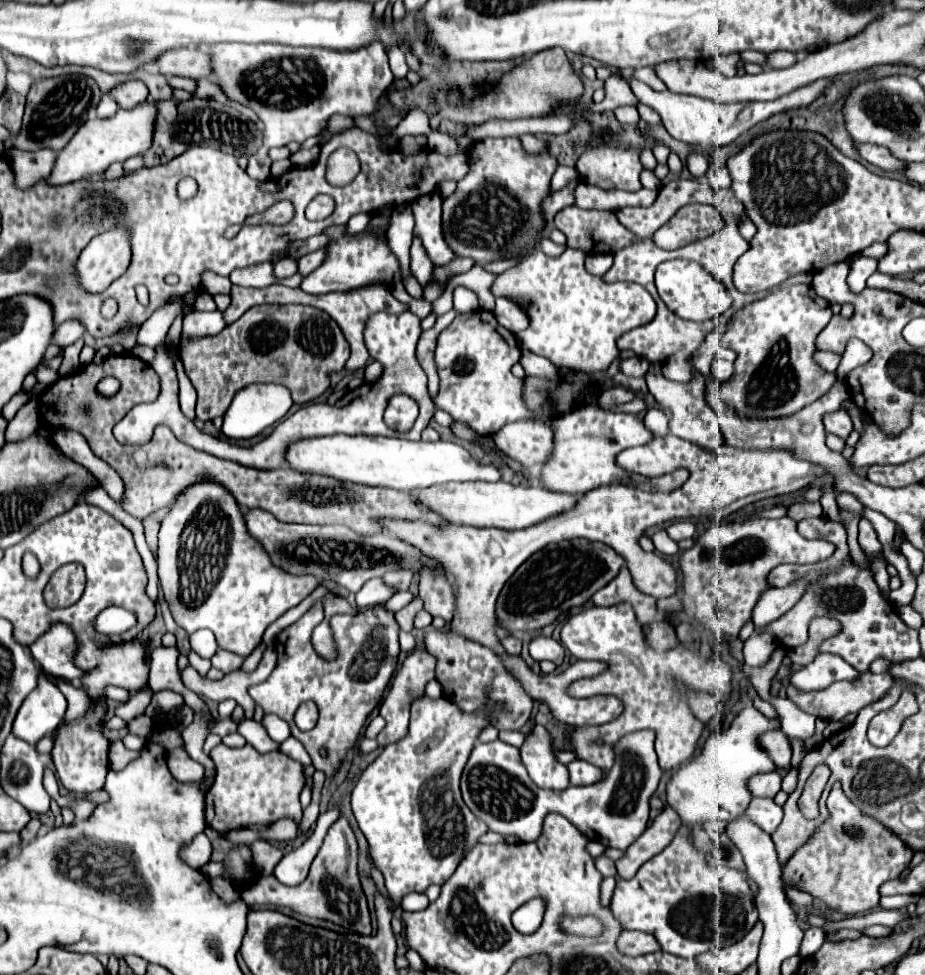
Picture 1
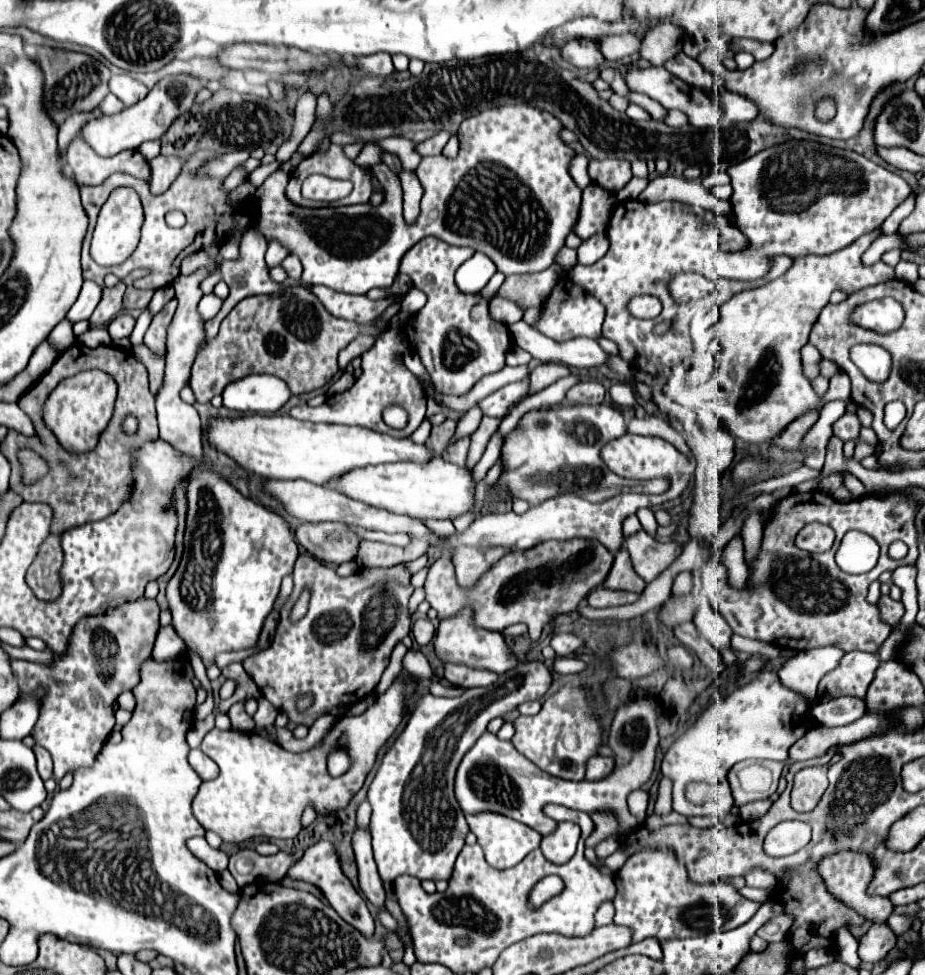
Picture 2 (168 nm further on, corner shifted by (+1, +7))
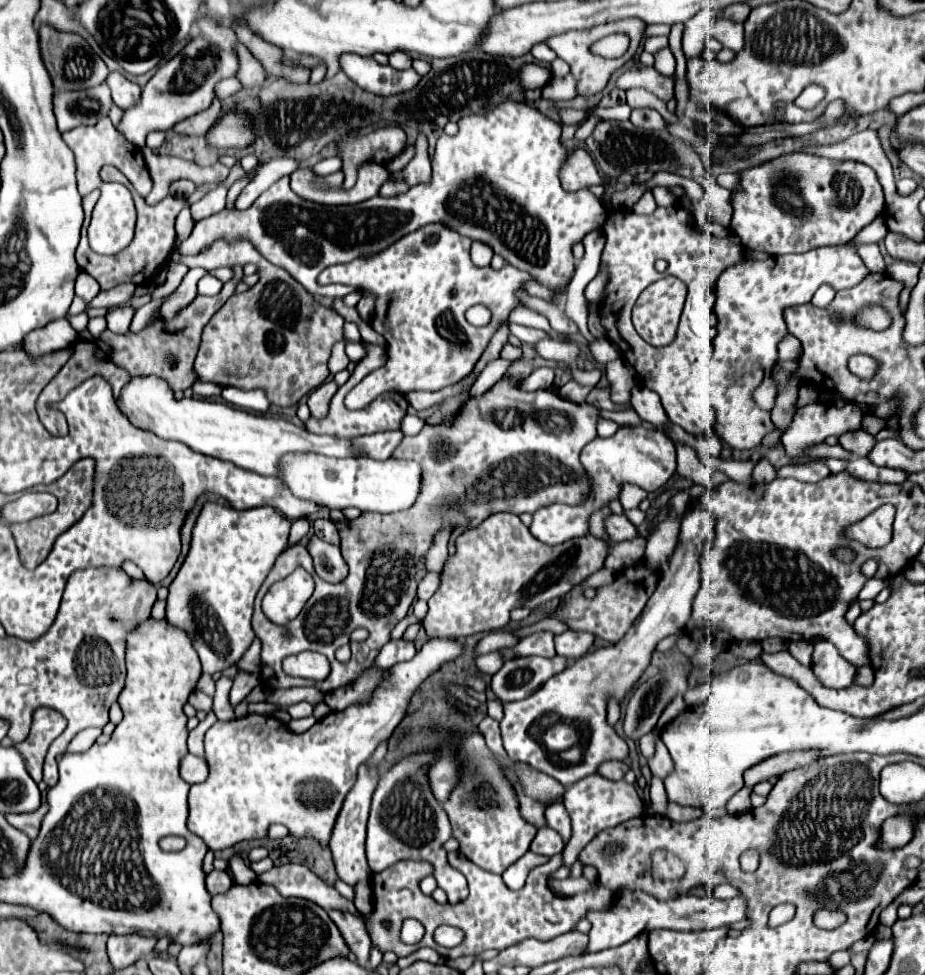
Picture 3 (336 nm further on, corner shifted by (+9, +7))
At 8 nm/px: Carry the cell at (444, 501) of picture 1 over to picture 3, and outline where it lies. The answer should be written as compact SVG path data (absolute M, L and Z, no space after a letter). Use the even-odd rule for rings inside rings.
M285 453L277 465L277 479L281 479L287 489L305 501L315 501L329 509L357 507L359 511L375 513L395 513L409 509L415 503L421 467L415 461L405 459L331 459L317 453Z

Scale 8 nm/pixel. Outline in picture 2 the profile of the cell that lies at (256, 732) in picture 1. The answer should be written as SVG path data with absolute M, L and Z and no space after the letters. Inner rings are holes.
M261 697L261 699L259 699L259 709L257 709L257 713L253 715L255 727L267 727L267 725L273 725L277 713L279 713L279 711L273 709L273 705L269 705L269 701L265 701L265 699Z

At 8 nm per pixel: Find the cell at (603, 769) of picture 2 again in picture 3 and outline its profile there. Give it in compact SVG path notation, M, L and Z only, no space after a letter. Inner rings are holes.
M607 761L607 763L601 765L601 769L599 769L599 773L601 773L603 777L613 779L613 781L623 779L627 771L629 771L629 767L627 767L625 763L621 763L621 761Z

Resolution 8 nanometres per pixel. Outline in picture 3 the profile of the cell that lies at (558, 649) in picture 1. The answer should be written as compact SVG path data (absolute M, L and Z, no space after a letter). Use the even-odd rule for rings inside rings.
M565 631L555 637L555 649L557 655L567 657L567 659L579 659L589 651L593 645L595 637L593 633L583 633L583 631Z

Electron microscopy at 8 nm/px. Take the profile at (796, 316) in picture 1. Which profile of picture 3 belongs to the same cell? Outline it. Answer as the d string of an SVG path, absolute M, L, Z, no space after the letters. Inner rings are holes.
M883 217L871 221L845 247L819 247L801 255L775 255L769 261L739 261L727 267L715 285L717 335L713 341L713 365L709 399L717 411L715 433L733 449L753 449L773 431L771 413L763 411L751 399L753 389L761 383L777 361L777 343L787 335L783 309L789 305L809 303L819 285L829 283L835 291L849 289L869 275L855 253L855 243L875 243L887 235Z

